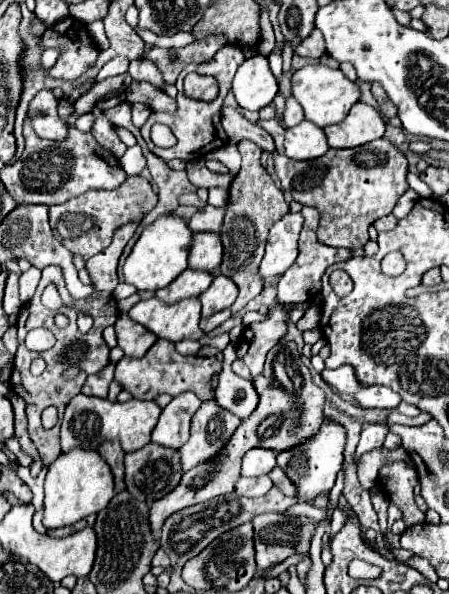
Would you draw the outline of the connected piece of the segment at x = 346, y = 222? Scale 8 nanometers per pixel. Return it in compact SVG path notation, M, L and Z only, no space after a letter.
M232 108L222 110L222 126L228 134L228 142L232 144L238 144L242 138L248 138L264 150L268 142L266 152L274 156L274 168L280 178L282 190L292 200L320 210L322 220L320 220L318 240L322 240L328 246L362 248L364 242L368 240L370 224L390 214L398 198L408 190L406 156L400 154L386 138L378 138L370 144L362 144L350 150L330 148L324 156L314 160L288 160L288 156L278 154L272 136L264 128L260 128L258 124L250 124L236 110Z

